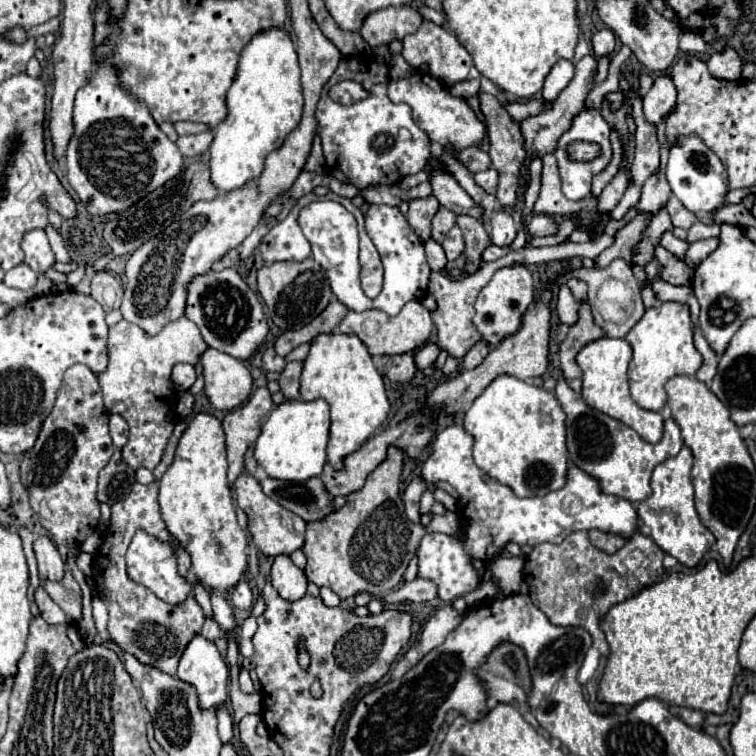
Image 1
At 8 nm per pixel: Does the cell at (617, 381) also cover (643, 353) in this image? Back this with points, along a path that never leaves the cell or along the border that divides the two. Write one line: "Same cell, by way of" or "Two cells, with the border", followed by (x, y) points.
Two cells, with the border (626, 338), (626, 341), (628, 341), (633, 349), (633, 357), (629, 362), (627, 370), (629, 392), (632, 399), (642, 409), (655, 412), (664, 411)

